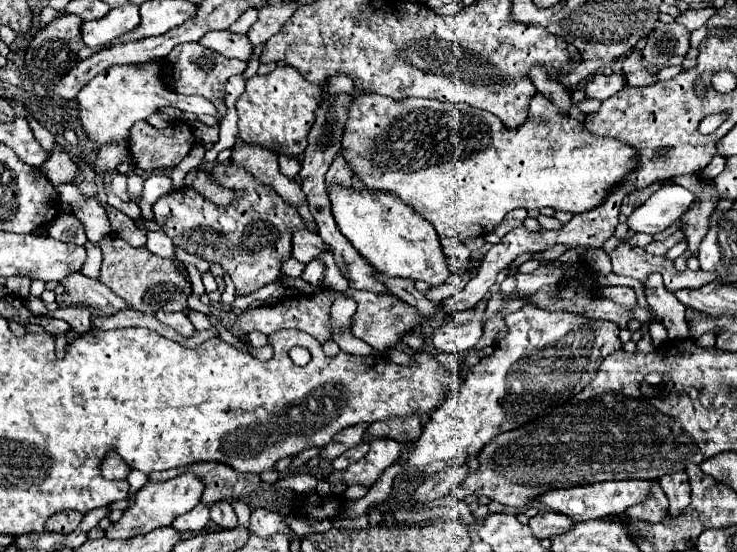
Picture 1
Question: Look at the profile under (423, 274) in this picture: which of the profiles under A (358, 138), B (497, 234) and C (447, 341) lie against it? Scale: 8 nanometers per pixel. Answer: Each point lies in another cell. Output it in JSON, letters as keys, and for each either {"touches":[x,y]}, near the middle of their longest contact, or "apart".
{"A":{"touches":[408,206]},"B":"apart","C":"apart"}

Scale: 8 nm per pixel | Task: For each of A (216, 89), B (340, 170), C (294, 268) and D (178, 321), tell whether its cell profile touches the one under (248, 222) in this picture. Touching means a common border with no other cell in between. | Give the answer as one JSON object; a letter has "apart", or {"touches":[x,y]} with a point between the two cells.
{"A":"apart","B":"apart","C":{"touches":[283,262]},"D":"apart"}

